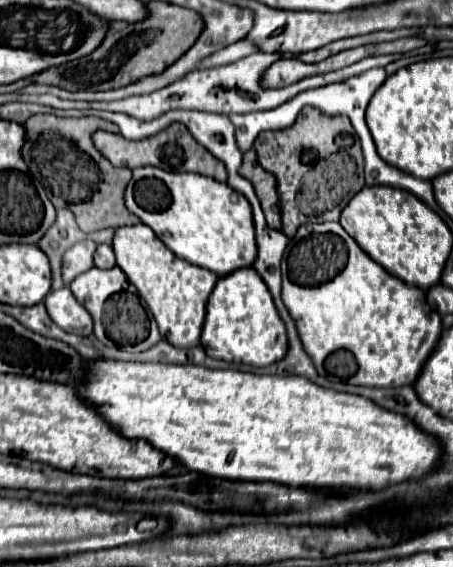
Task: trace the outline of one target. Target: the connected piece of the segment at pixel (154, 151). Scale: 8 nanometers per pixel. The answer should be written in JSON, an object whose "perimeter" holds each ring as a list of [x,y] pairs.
{"perimeter":[[[174,122],[166,130],[144,138],[144,140],[126,140],[120,134],[110,134],[110,132],[94,132],[92,142],[112,166],[128,166],[128,168],[140,168],[140,166],[156,166],[164,168],[170,172],[198,172],[202,176],[210,176],[218,182],[226,182],[226,168],[222,162],[218,162],[206,148],[202,148],[184,128],[184,124]]]}

